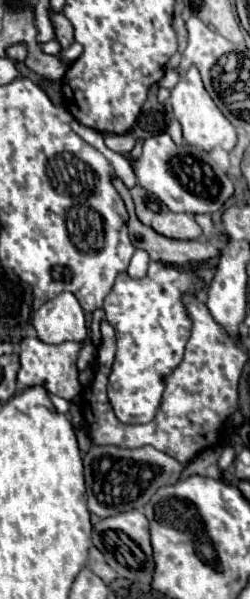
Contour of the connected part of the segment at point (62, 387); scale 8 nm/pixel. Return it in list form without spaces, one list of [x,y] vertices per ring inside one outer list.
[[[25,337],[25,339],[21,339],[21,343],[19,343],[21,369],[17,373],[17,383],[21,387],[45,385],[49,393],[59,395],[59,397],[71,401],[81,391],[79,373],[77,373],[77,365],[75,365],[81,347],[83,347],[83,343],[75,341],[67,341],[67,343],[61,343],[61,345],[49,345],[49,343],[43,343],[39,337]]]

